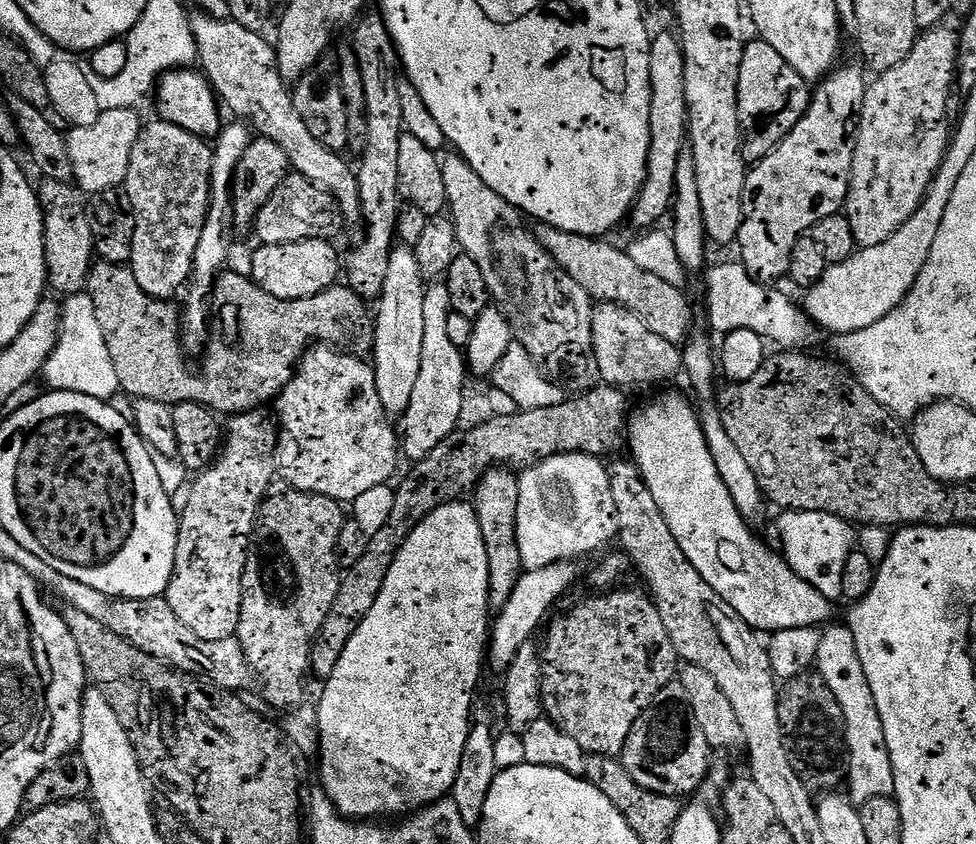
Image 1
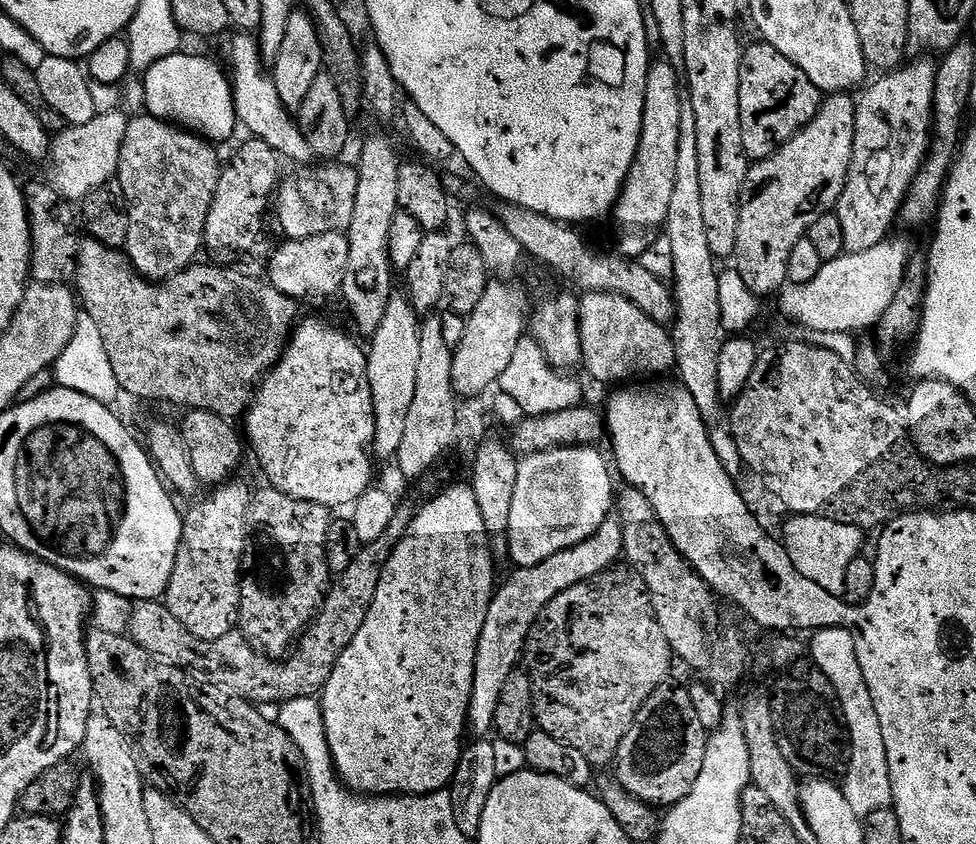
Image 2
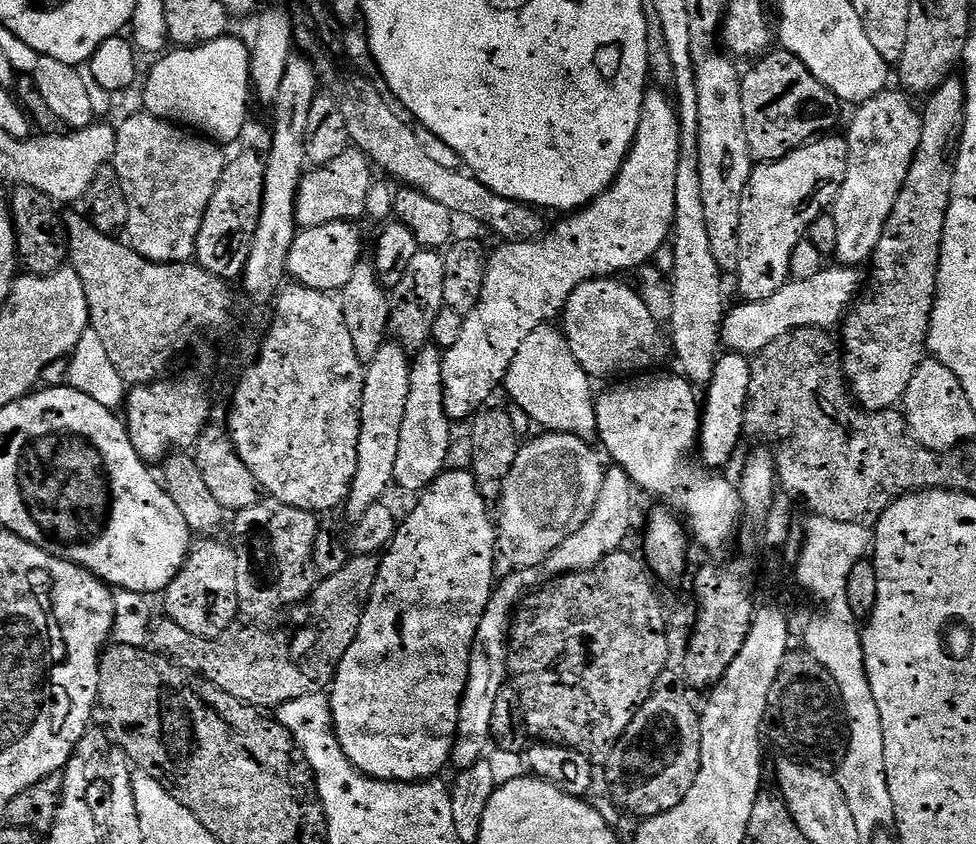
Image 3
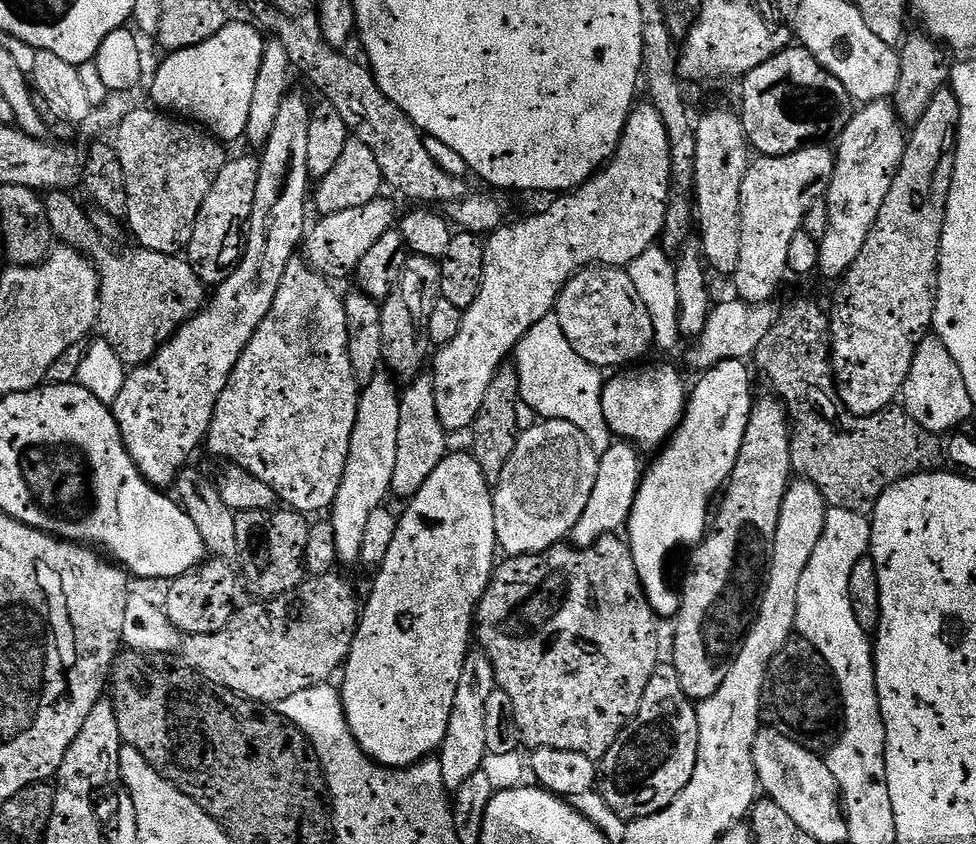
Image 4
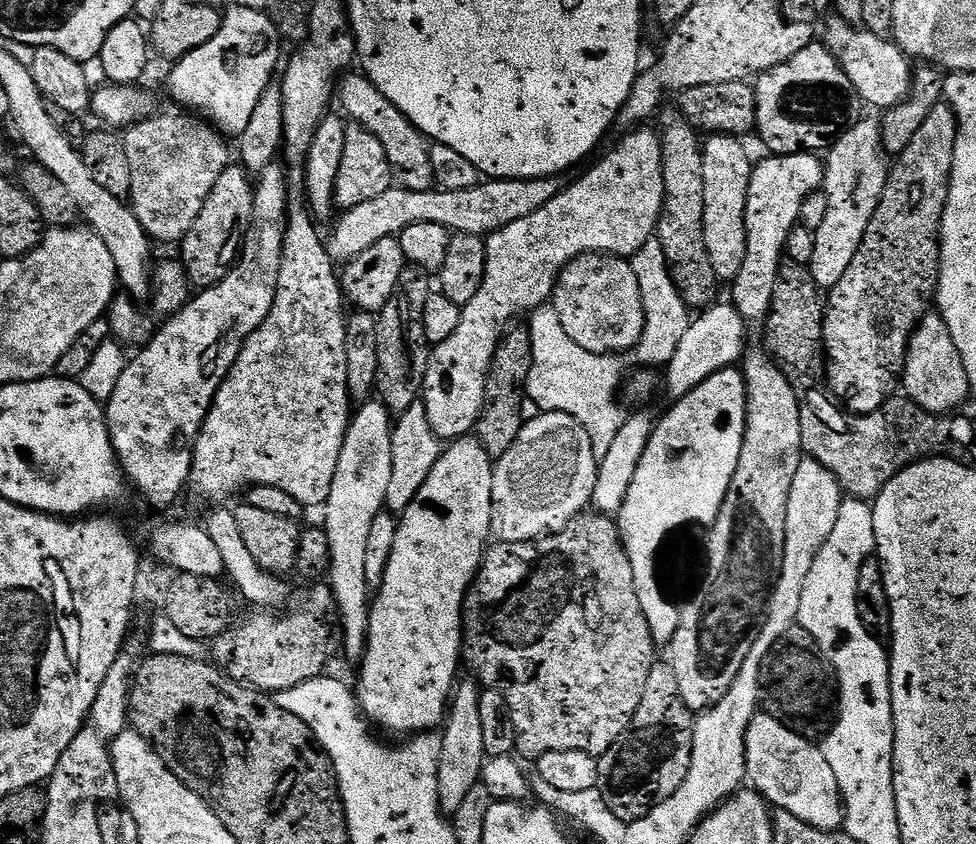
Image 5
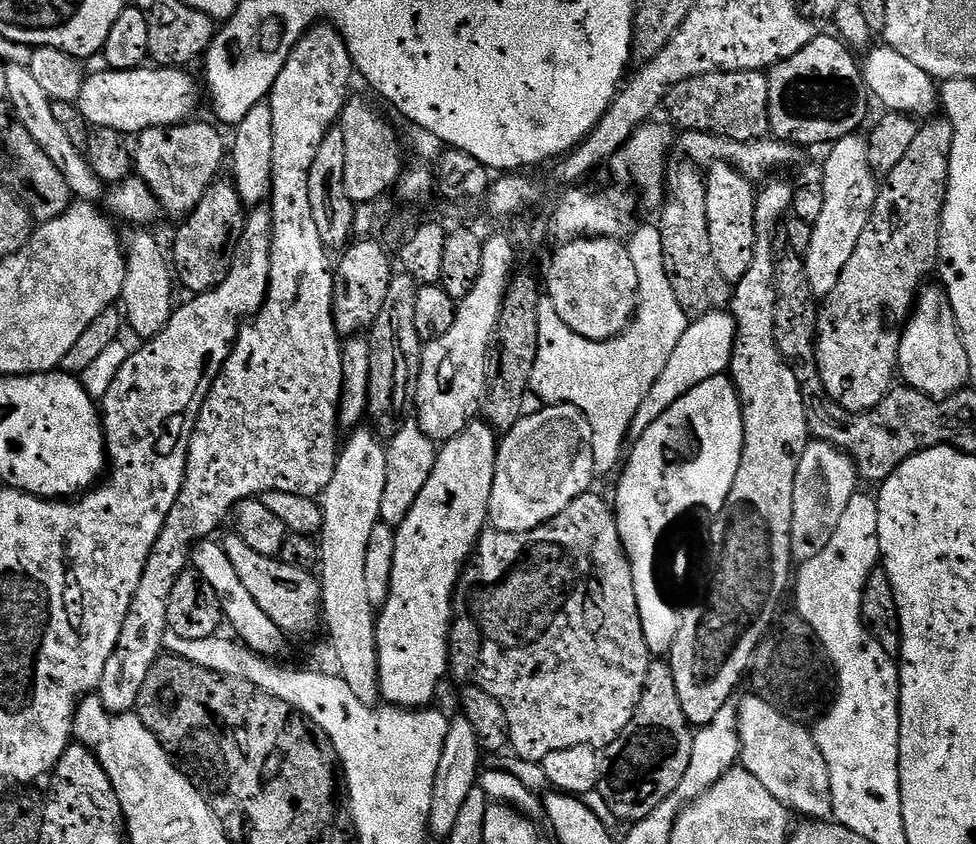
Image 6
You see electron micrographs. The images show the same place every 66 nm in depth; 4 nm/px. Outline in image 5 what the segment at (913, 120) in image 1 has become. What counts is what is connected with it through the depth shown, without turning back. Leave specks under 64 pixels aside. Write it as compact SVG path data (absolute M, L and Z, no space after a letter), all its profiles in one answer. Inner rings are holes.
M862 118L846 129L827 149L826 155L828 160L826 156L823 161L822 185L822 191L828 199L826 218L816 231L814 258L810 267L816 285L822 290L831 290L838 278L846 274L850 262L854 262L858 246L862 246L870 218L874 218L874 210L878 210L882 190L886 190L890 164L886 159L884 144L880 141L879 123L868 118Z

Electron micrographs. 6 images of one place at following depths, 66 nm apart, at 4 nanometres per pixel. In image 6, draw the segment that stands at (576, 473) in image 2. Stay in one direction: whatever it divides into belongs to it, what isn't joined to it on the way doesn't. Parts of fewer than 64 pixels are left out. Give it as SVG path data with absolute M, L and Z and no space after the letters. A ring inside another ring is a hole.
M548 404L540 407L544 408L521 415L518 423L509 432L503 433L496 450L494 486L490 490L488 510L491 523L502 532L517 531L516 516L525 516L526 519L532 520L528 522L550 520L571 500L593 487L592 480L594 481L596 471L594 446L592 427L586 414L573 404Z

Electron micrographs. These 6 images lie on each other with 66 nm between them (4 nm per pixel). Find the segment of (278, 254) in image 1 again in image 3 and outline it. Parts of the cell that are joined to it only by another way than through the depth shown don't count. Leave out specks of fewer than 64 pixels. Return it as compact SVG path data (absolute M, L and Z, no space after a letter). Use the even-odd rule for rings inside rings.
M341 219L318 227L301 229L288 255L287 273L297 283L310 289L327 292L340 291L350 280L354 266L362 260L360 256L362 236L355 226L355 223Z

